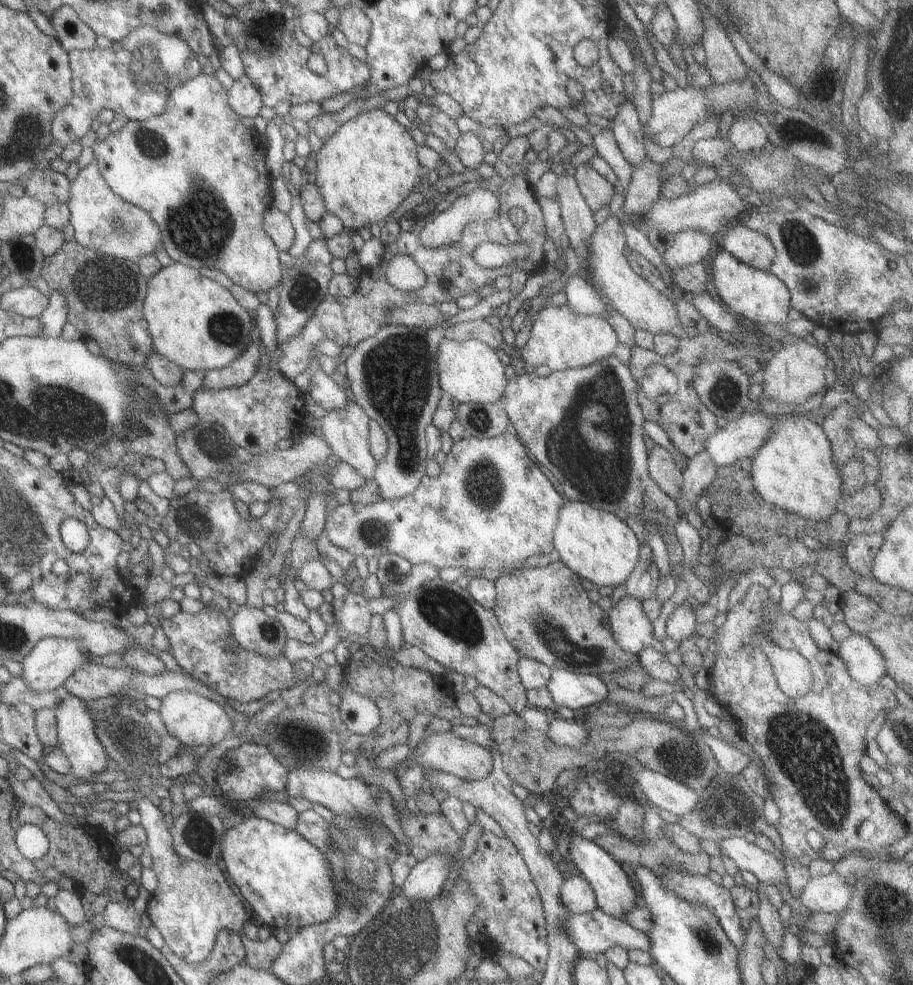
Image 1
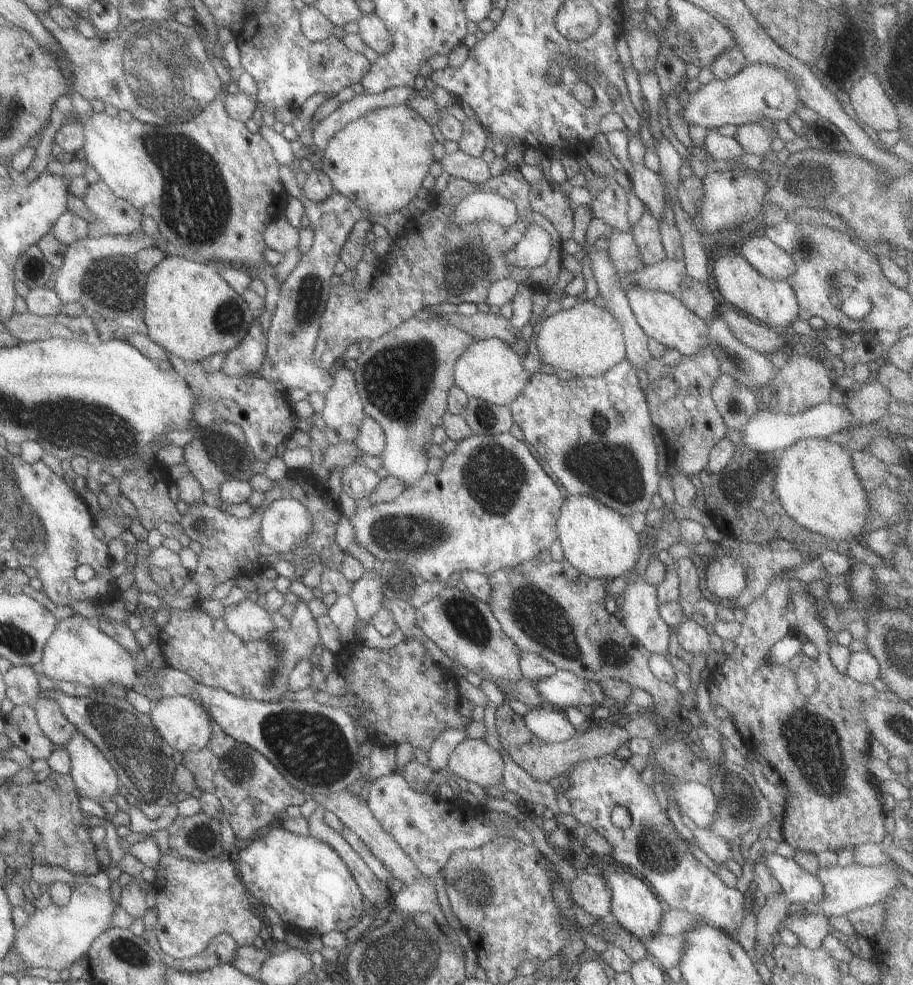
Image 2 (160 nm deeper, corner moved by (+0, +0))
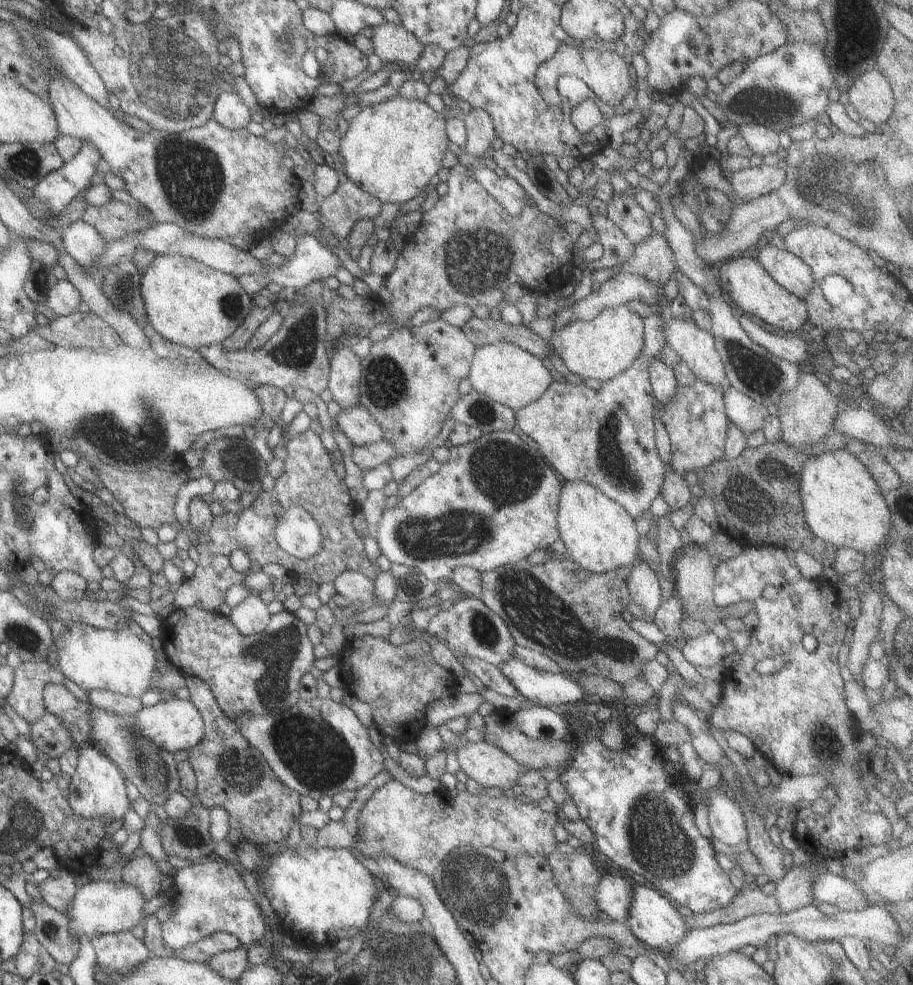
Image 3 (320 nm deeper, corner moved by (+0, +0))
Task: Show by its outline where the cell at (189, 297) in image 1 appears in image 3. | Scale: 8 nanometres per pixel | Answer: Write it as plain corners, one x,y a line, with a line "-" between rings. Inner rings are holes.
158,254
140,273
140,297
144,316
160,337
195,350
221,343
251,309
249,296
237,277
205,266
180,254

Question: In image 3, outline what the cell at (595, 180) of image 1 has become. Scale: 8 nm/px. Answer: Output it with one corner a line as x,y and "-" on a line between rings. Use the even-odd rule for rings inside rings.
615,194
606,204
607,214
605,216
619,228
625,238
634,244
644,241
652,232
649,223
649,214
645,213
636,203
635,199
627,194

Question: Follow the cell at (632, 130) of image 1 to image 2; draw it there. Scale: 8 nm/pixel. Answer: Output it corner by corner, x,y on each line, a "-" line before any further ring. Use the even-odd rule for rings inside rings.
629,134
629,142
626,146
627,166
629,166
630,187
634,195
641,200
644,210
659,222
662,220
663,208
665,208
664,184
658,173
648,170
642,164
642,156
647,151
641,144
637,134

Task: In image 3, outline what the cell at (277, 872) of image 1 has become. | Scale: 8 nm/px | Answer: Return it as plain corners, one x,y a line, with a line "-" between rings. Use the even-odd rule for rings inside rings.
299,841
296,848
288,850
285,844
275,848
275,852
264,861
262,870
254,872
259,890
267,897
274,914
280,922
281,931
287,934
295,944
317,951
319,947
333,946
339,938
348,940
356,932
363,931
368,923
373,902
379,898
378,890
373,883
373,875
359,863
353,852
345,847
307,848
314,842

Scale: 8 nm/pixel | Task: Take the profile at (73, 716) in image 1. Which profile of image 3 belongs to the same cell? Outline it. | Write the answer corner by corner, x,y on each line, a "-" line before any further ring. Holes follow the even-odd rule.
82,744
76,767
70,776
68,805
75,816
86,819
121,819
131,808
125,794
125,782
120,770
93,744

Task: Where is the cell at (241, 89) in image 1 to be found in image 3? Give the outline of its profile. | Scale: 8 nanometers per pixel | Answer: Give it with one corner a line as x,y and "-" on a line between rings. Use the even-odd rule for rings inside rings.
220,91
213,103
212,119
223,128
244,128
250,121
247,105
238,97
235,91

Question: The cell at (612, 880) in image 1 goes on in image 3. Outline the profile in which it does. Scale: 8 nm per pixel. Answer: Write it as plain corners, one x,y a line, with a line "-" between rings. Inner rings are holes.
632,879
632,897
628,910
628,917
624,925
632,932
632,935
643,942
646,948
666,955
689,931
690,928
684,923
684,911
663,898
658,890
647,887
645,884

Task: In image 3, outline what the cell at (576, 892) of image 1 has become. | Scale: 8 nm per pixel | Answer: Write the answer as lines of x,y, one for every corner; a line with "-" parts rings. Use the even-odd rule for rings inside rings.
603,873
594,894
594,901
599,912
607,914
613,921
624,923
628,917
631,897
632,878

